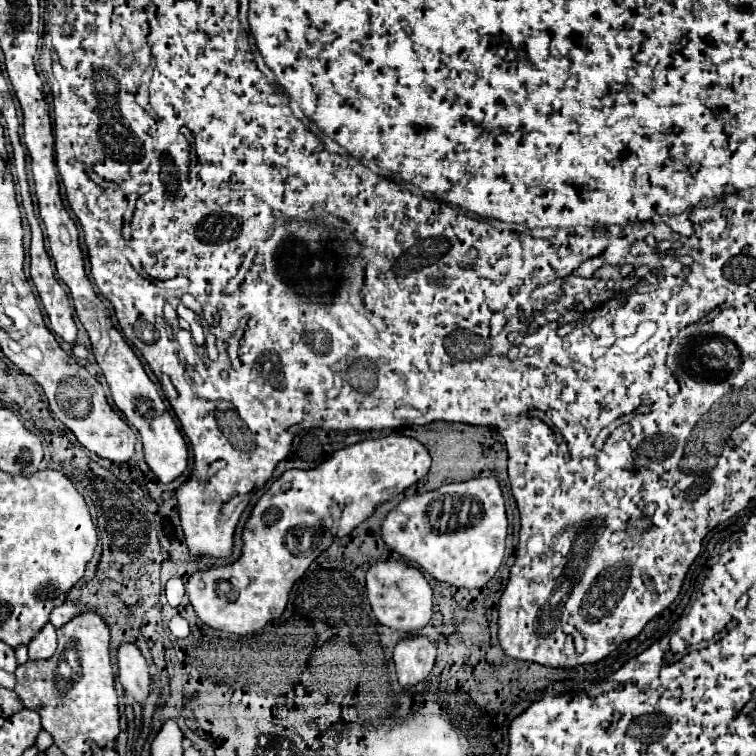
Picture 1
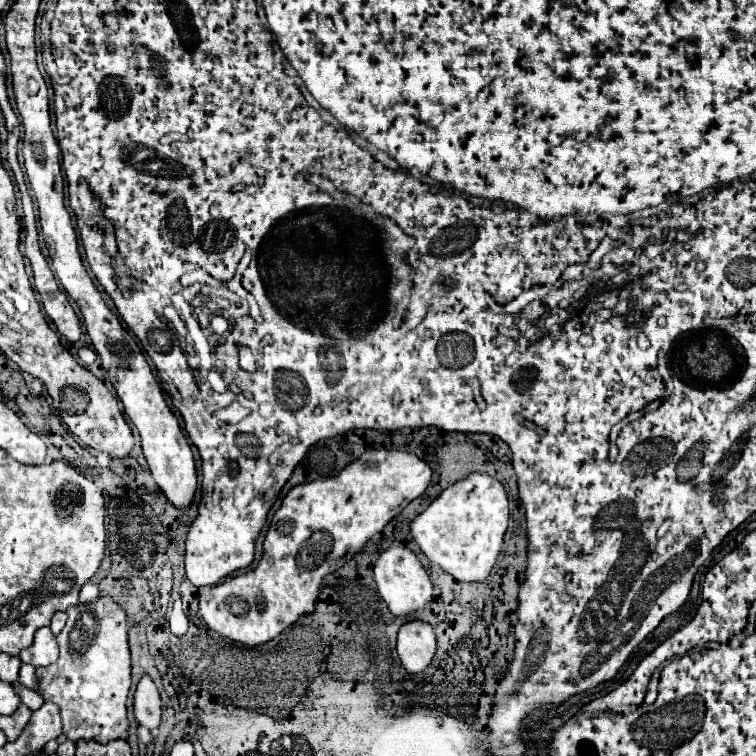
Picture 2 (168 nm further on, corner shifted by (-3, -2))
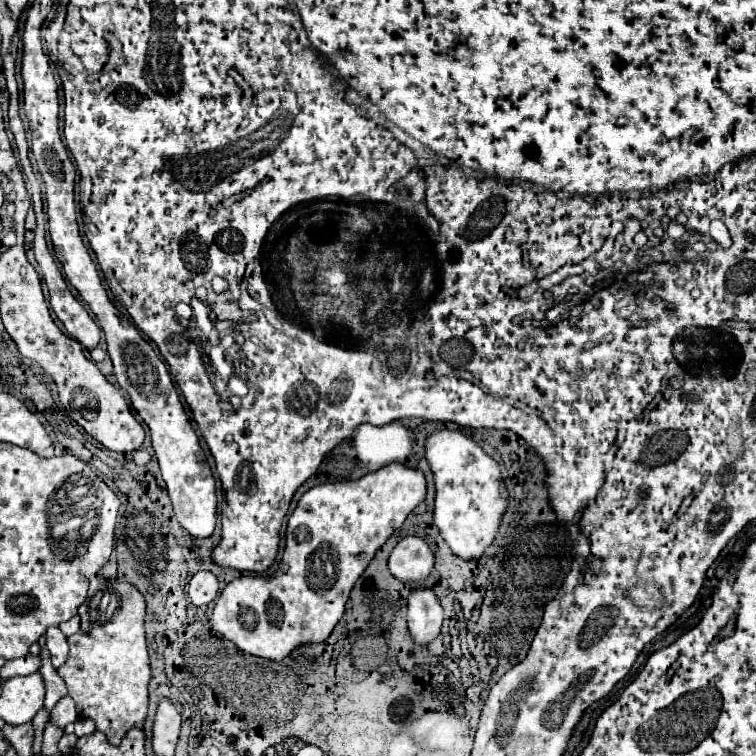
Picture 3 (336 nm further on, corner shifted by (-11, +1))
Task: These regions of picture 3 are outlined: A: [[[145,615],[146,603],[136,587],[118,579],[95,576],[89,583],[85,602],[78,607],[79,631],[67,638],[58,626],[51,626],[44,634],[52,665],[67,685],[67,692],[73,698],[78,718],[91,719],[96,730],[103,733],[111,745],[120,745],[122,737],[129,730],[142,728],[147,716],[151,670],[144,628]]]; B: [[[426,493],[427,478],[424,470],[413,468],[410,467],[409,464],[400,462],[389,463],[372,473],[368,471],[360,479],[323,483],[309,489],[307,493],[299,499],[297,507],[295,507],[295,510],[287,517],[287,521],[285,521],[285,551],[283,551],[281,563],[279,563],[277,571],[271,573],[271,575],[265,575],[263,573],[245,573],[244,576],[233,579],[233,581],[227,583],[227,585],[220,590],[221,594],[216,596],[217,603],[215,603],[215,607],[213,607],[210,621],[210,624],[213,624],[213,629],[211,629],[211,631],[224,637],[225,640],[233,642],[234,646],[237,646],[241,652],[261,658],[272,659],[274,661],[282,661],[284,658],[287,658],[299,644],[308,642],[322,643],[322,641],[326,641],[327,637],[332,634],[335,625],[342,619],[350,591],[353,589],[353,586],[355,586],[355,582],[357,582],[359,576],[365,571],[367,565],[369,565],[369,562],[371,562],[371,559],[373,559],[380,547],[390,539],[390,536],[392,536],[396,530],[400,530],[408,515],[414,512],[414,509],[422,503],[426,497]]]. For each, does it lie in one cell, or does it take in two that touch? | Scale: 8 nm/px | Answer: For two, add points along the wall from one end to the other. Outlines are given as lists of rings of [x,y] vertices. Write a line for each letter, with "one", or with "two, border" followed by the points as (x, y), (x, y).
A: two, border (68, 638), (67, 644), (69, 649), (67, 656), (56, 668)
B: one

